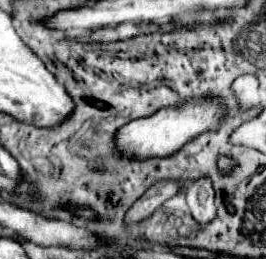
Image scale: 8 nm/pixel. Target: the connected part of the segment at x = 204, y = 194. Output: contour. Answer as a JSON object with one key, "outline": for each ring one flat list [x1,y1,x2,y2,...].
{"outline":[[206,177,198,179,185,190,185,199,191,215,198,223,205,225,216,217,214,189]]}

